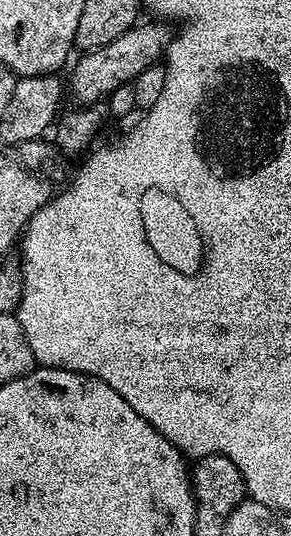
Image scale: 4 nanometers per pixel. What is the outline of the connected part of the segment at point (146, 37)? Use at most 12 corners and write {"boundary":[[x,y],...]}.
{"boundary":[[162,20],[135,24],[71,65],[68,94],[98,104],[170,47]]}

